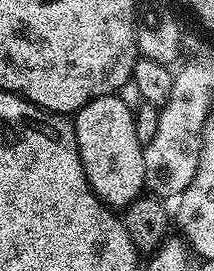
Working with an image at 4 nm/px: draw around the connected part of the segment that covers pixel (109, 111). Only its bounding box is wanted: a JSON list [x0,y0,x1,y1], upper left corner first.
[74,94,145,208]

